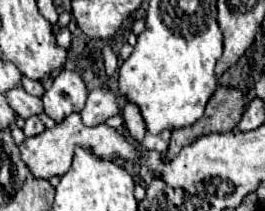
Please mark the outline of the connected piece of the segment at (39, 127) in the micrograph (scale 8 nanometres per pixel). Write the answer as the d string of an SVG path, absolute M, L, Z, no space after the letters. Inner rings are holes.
M31 116L31 118L25 120L25 128L23 128L25 136L37 136L37 134L41 134L43 130L45 130L45 126L43 126L43 122L41 122L37 116Z

